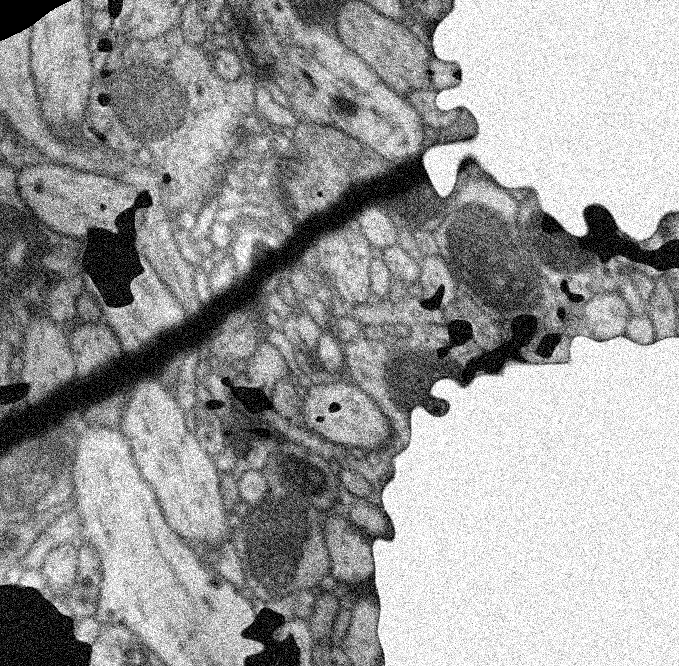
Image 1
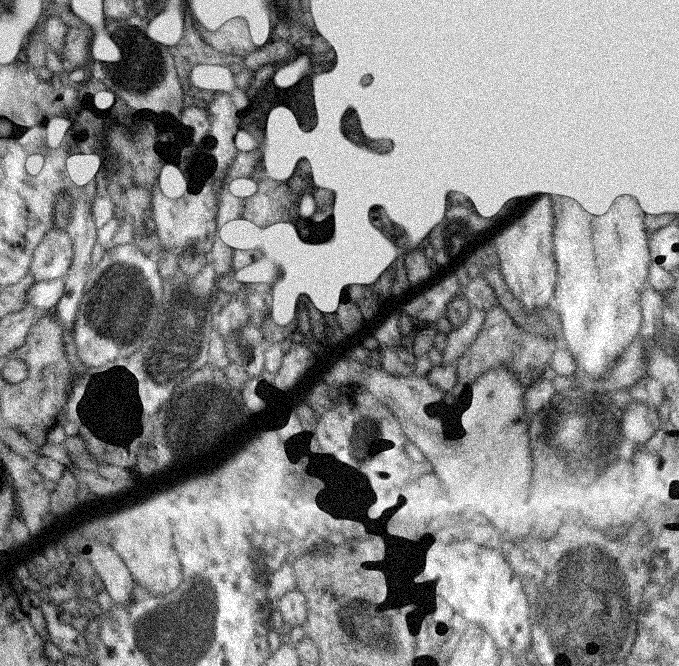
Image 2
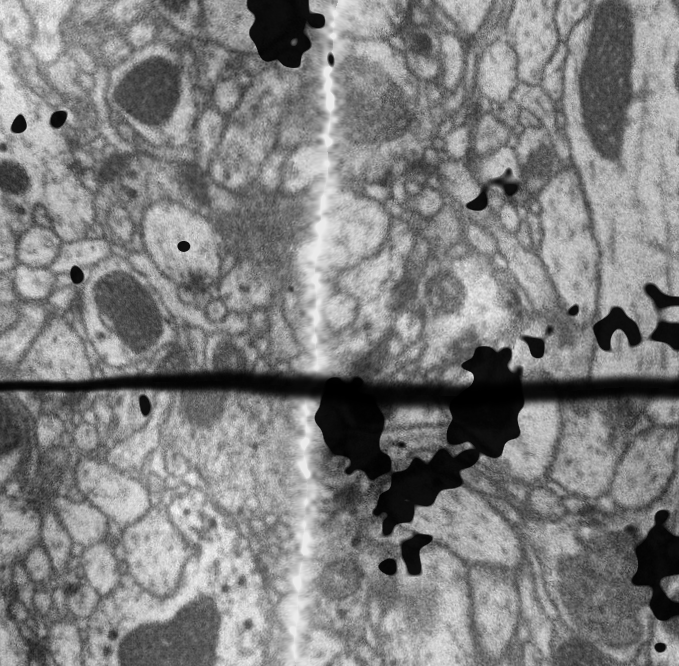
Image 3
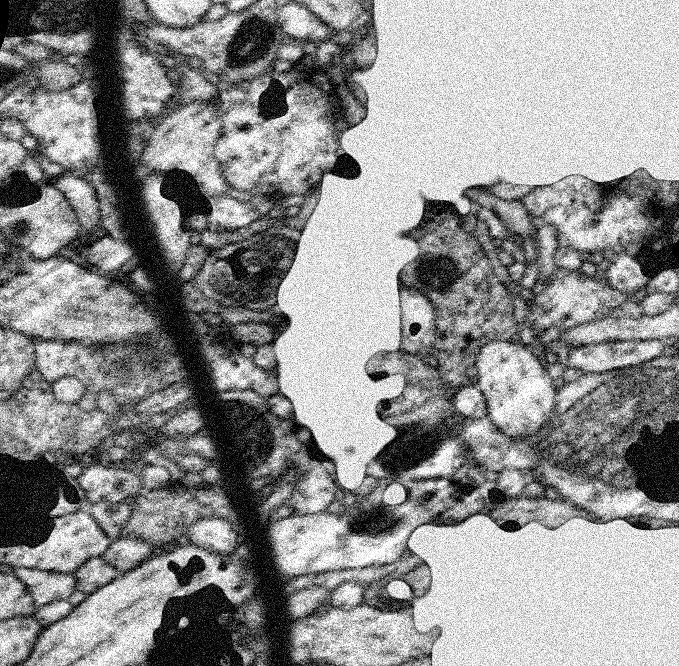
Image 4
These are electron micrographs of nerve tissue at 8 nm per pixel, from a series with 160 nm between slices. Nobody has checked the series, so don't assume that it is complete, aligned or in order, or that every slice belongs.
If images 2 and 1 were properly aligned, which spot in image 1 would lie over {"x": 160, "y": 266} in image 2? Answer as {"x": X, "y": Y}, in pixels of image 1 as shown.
{"x": 545, "y": 298}

